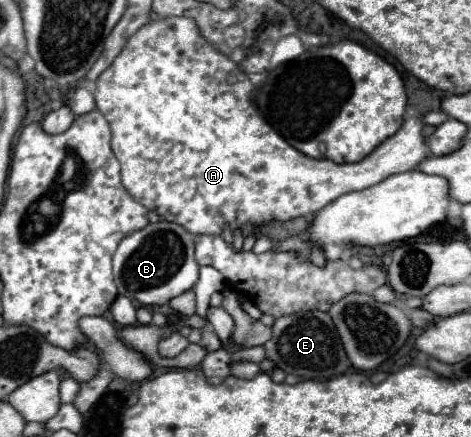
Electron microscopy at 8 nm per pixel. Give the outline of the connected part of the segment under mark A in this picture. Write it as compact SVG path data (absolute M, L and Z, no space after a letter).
M168 17L168 19L160 19L160 21L150 21L146 23L142 29L138 29L126 43L126 47L122 49L122 53L114 59L114 63L98 77L96 87L94 87L94 99L96 99L96 109L106 117L106 121L110 123L110 131L112 131L112 151L116 155L116 159L122 165L122 185L128 189L128 193L132 197L136 197L146 209L156 211L160 217L164 217L166 221L176 221L178 225L184 225L184 229L188 229L188 233L192 235L220 235L224 225L228 225L232 231L242 229L244 225L262 225L268 221L290 221L296 217L304 217L310 213L320 211L324 205L332 203L334 199L338 199L344 193L350 191L362 191L368 189L380 181L384 181L390 175L396 173L404 173L410 169L416 169L416 165L426 159L428 147L424 143L424 135L422 135L422 121L420 117L410 117L404 121L404 125L400 127L398 133L394 133L392 137L388 137L386 141L382 141L368 157L364 157L358 163L334 163L330 159L312 159L300 151L296 151L292 145L288 145L260 115L260 111L256 109L254 103L256 97L256 87L248 81L248 77L238 69L236 63L232 63L228 57L224 57L222 53L214 51L214 47L202 39L198 35L198 27L194 25L192 19L188 17Z

